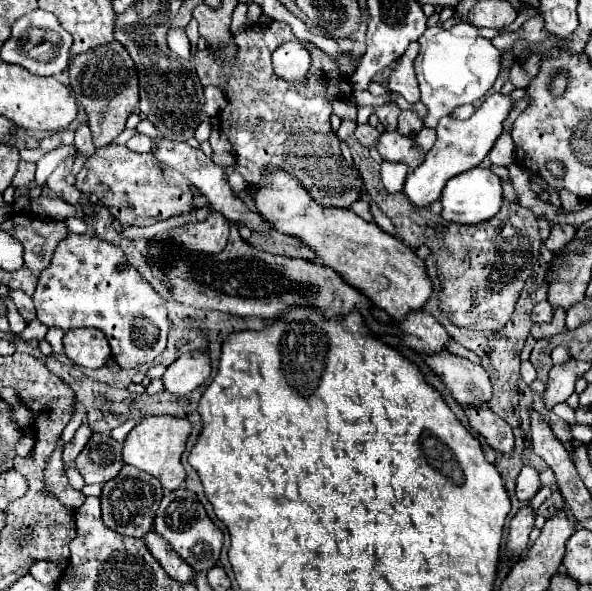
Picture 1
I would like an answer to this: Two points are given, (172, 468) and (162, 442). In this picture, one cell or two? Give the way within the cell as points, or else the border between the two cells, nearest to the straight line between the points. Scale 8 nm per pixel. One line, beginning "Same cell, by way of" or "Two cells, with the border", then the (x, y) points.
Same cell, by way of (169, 455)

